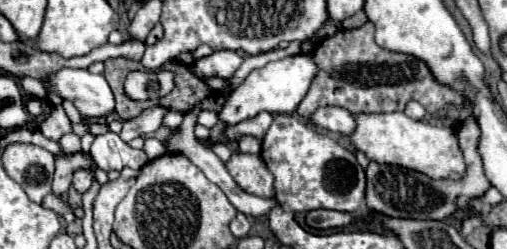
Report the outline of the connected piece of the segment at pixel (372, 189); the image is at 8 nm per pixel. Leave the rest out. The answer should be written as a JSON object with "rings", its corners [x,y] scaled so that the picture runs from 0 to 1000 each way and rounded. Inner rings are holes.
{"rings":[[[921,470],[913,502],[901,518],[905,582],[913,590],[917,655],[921,655],[921,703],[905,727],[874,719],[854,727],[834,695],[807,687],[779,663],[748,663],[740,647],[728,655],[720,703],[724,703],[724,831],[736,855],[751,855],[763,871],[787,871],[787,880],[878,880],[893,863],[901,839],[921,839],[925,807],[953,783],[968,735],[961,727],[953,695],[953,663],[941,614],[941,566],[945,566],[945,510],[933,470]]]}

